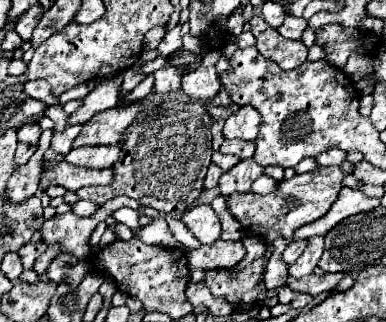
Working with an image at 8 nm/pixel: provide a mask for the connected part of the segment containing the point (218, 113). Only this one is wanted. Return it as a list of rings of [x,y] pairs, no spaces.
[[[206,103],[205,108],[207,112],[213,116],[213,120],[225,120],[225,118],[229,118],[233,112],[239,110],[237,104],[231,104],[231,106],[227,106],[227,108],[217,108],[217,106],[213,106],[211,103]]]

